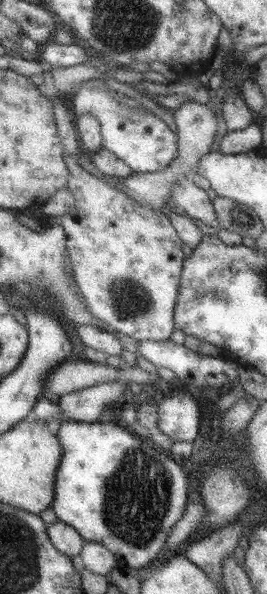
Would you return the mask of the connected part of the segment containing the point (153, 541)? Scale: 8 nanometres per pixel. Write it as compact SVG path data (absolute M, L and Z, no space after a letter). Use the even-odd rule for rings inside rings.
M62 421L59 429L56 431L57 438L63 449L59 466L57 467L55 479L55 496L51 503L58 520L71 525L83 537L85 542L101 543L109 549L118 559L122 567L135 567L146 569L162 552L168 537L172 533L172 527L181 519L188 503L188 478L182 466L174 461L173 457L157 447L151 439L145 439L136 435L130 428L124 428L109 422L80 422L80 421Z

